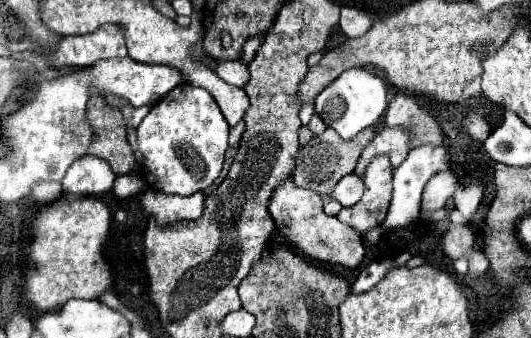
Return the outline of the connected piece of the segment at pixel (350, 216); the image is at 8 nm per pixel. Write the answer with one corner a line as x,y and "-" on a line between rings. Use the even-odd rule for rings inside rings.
376,156
366,168
362,200
350,208
342,208
338,212
338,220
360,234
366,234
368,230
384,222
390,194
392,194
390,160
388,156

